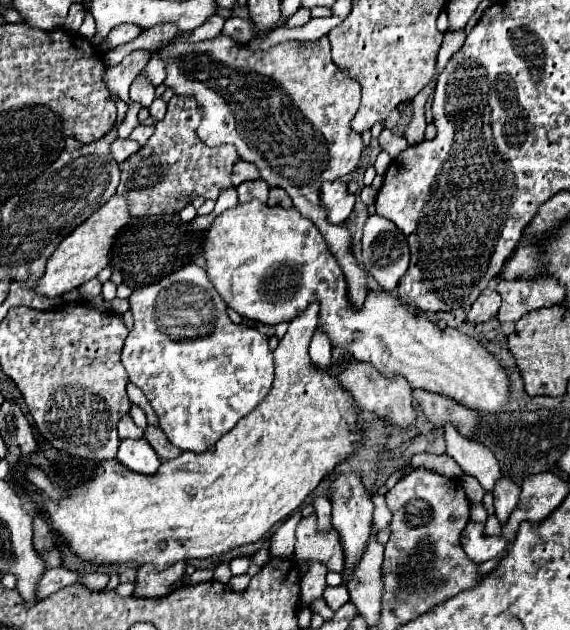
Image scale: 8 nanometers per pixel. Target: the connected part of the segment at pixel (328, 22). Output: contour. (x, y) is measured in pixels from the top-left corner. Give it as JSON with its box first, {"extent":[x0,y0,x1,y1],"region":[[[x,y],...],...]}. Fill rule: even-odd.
{"extent":[288,16,340,40],"region":[[[336,16],[312,18],[308,24],[304,24],[300,28],[288,28],[288,30],[292,30],[292,40],[320,40],[338,24],[340,24],[340,18],[336,18]]]}

